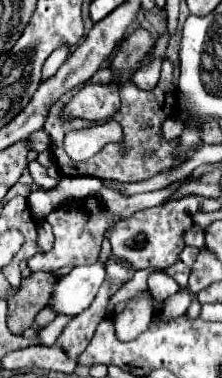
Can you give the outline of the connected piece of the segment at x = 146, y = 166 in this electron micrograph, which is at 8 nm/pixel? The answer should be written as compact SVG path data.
M164 58L162 60L162 72L160 72L160 80L156 84L154 90L146 92L140 90L134 82L132 76L124 78L118 86L120 86L120 112L116 112L116 122L122 126L124 132L124 140L122 144L108 144L104 150L100 150L92 160L86 162L74 162L68 158L68 154L64 152L62 146L62 138L68 130L76 130L76 128L84 128L90 126L92 122L88 120L70 120L68 124L60 120L60 110L56 108L56 112L52 110L54 106L50 106L50 112L46 116L44 122L44 130L48 132L50 140L52 140L52 154L54 154L54 162L58 166L58 170L64 176L94 176L100 180L118 180L118 182L140 182L146 180L158 172L170 170L174 168L174 144L178 144L178 138L174 140L166 140L162 136L162 120L166 120L166 116L174 114L174 104L178 104L178 94L176 94L176 84L174 84L174 76L172 76L174 68L172 64Z

